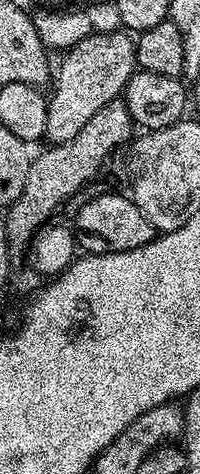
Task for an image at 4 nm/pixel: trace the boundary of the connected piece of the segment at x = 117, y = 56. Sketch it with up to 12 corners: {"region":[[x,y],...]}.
{"region":[[128,31],[61,56],[44,139],[71,142],[137,68]]}

